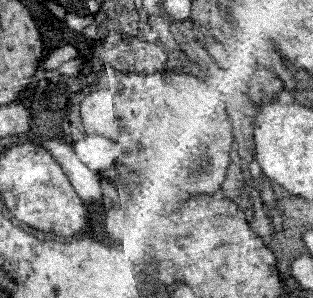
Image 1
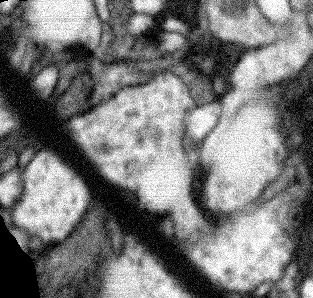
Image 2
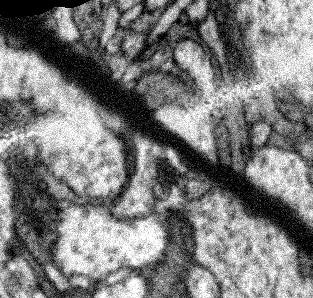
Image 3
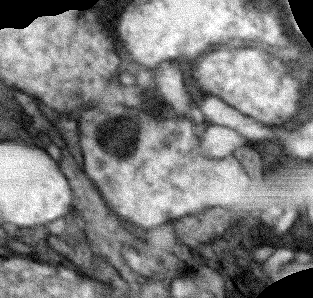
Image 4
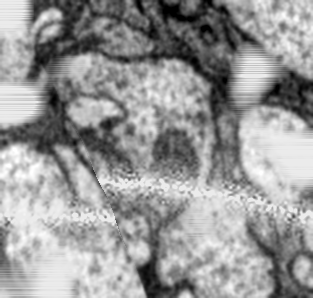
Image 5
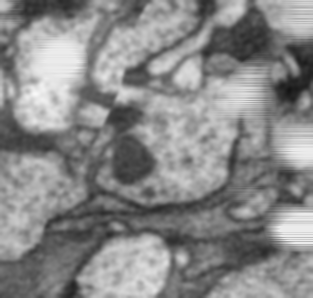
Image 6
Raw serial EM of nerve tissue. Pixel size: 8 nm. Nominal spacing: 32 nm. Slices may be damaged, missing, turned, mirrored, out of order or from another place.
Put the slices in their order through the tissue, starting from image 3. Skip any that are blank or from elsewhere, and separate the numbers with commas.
3, 2, 6, 4, 1, 5

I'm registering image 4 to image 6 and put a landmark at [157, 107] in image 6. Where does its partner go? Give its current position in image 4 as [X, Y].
[179, 130]

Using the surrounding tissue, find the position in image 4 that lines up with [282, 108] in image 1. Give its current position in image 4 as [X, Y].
[51, 216]

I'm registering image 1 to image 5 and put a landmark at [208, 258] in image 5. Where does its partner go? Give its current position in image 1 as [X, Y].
[207, 255]

